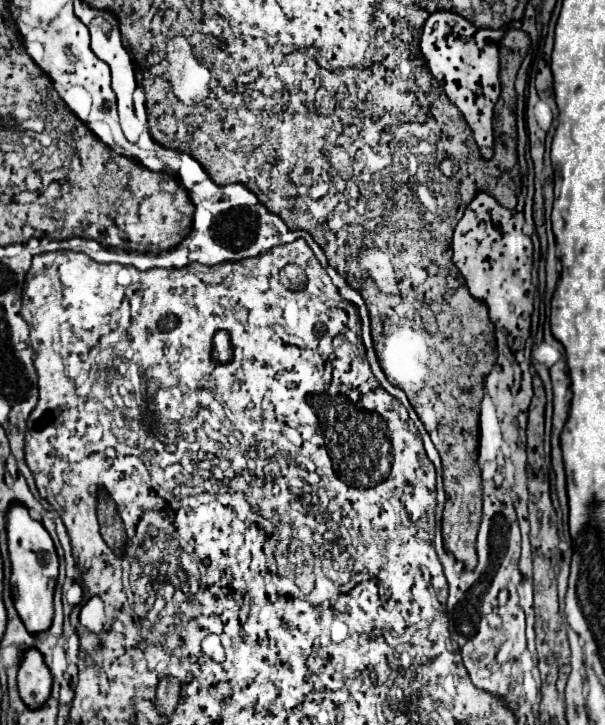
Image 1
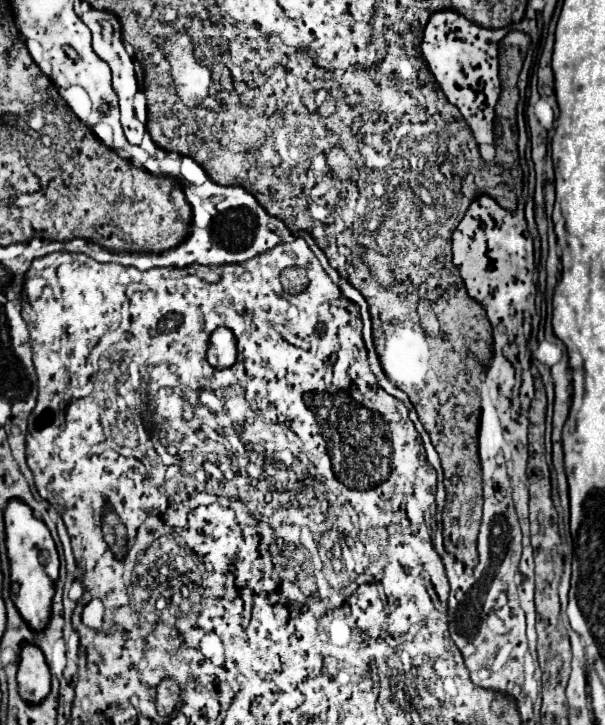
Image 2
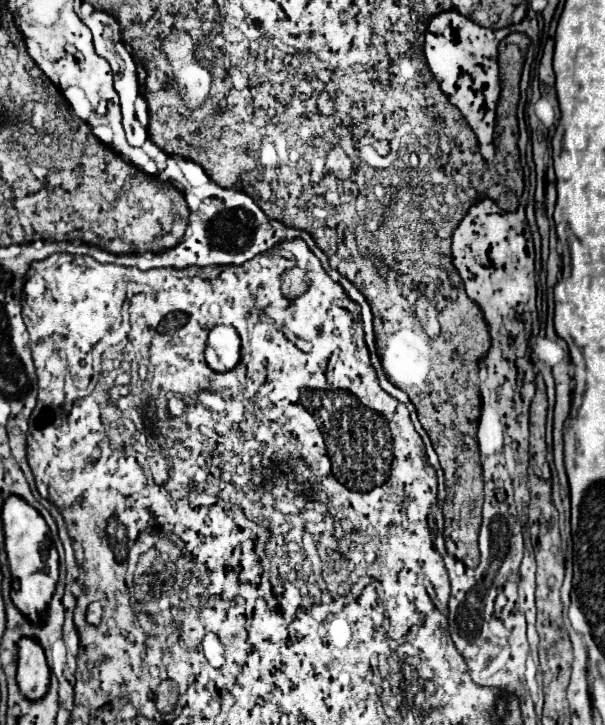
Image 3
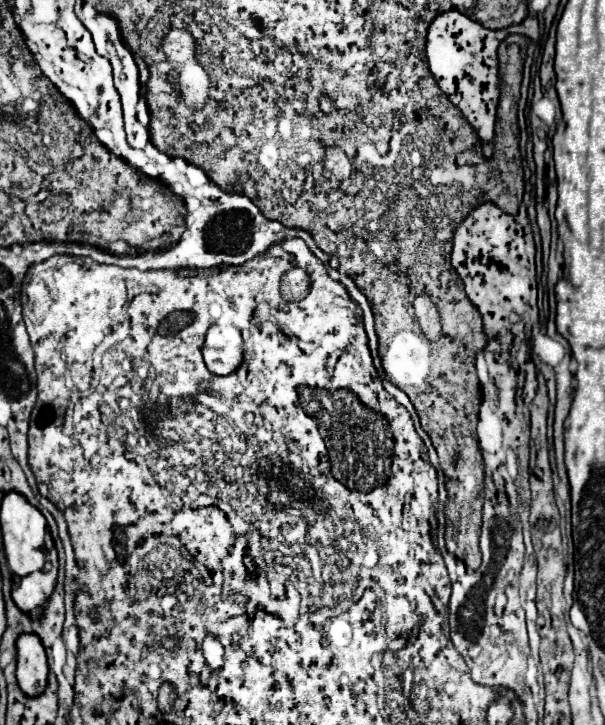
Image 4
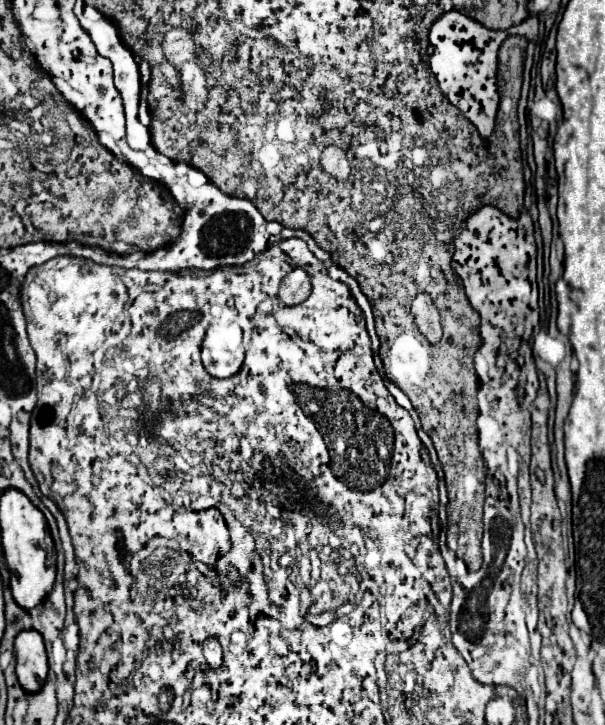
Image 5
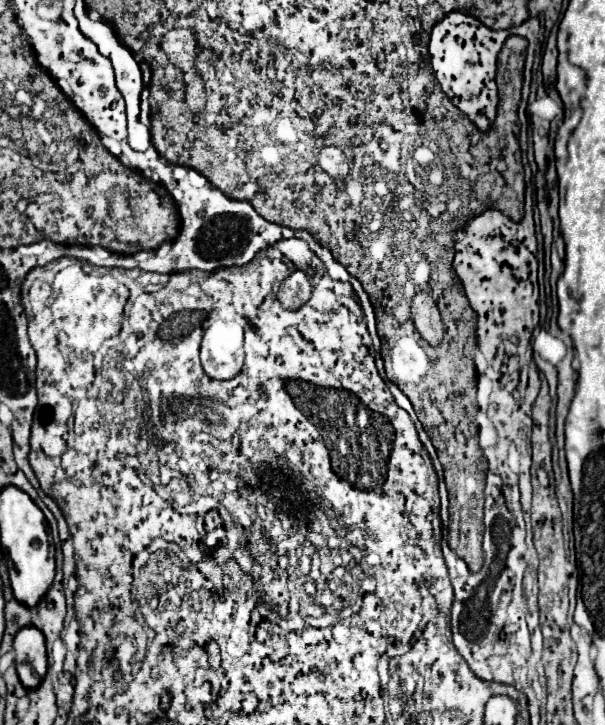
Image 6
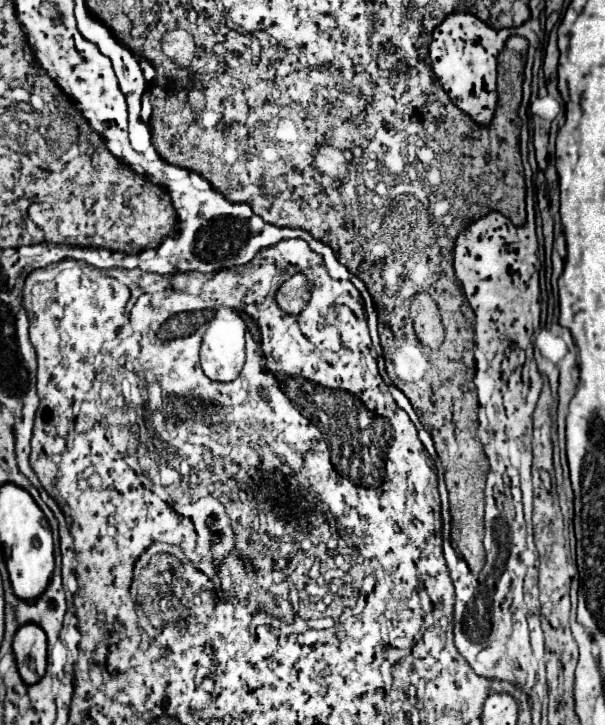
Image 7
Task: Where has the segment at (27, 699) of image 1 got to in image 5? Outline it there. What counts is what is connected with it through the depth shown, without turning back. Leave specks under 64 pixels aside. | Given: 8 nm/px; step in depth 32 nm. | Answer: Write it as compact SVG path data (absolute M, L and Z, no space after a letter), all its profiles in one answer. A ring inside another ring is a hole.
M24 630L16 636L16 676L24 692L34 694L44 686L48 674L46 650L42 636L34 630Z

